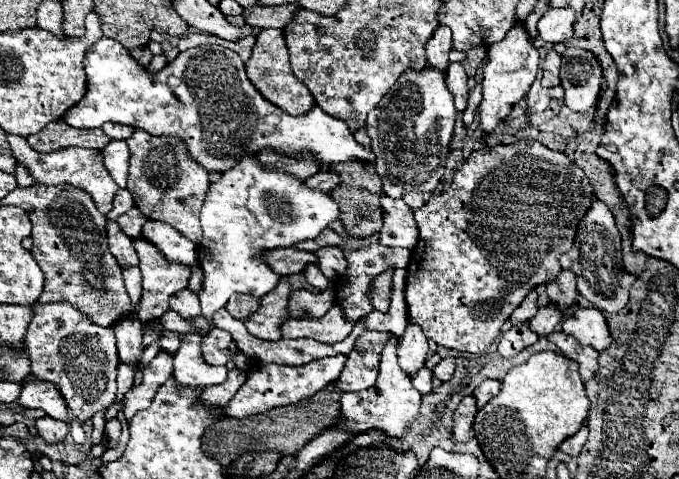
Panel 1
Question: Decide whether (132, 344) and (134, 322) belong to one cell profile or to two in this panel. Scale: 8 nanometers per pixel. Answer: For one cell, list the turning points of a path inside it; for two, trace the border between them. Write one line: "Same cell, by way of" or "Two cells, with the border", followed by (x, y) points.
Same cell, by way of (133, 333)

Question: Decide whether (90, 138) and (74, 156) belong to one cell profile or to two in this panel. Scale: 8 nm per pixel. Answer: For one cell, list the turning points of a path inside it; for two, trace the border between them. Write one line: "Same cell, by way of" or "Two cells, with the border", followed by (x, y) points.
Two cells, with the border (26, 138), (26, 141), (36, 151), (44, 153), (49, 153), (56, 149), (65, 149), (66, 147), (101, 150)

